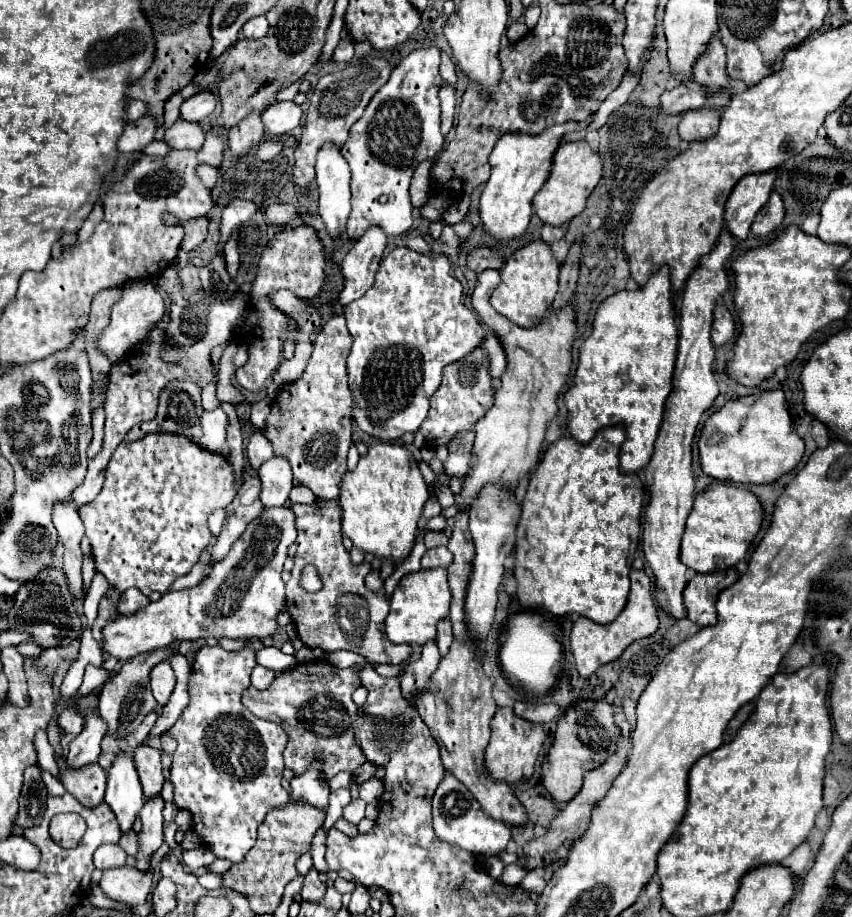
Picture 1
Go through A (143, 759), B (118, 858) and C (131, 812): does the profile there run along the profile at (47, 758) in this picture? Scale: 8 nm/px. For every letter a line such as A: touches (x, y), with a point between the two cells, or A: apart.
A: apart
B: apart
C: apart

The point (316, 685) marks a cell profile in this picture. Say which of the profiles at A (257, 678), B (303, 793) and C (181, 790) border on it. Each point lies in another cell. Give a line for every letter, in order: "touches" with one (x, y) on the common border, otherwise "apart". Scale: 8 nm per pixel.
A: touches (267, 686)
B: touches (320, 768)
C: touches (287, 742)

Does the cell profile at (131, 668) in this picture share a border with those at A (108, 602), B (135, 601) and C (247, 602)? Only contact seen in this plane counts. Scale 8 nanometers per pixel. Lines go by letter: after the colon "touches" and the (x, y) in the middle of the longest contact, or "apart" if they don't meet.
A: apart
B: apart
C: touches (151, 651)

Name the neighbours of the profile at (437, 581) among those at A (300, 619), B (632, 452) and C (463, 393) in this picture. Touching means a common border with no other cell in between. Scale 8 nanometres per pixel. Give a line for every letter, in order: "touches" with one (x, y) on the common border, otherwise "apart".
A: touches (386, 633)
B: apart
C: apart

